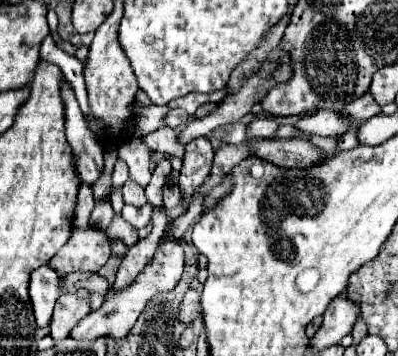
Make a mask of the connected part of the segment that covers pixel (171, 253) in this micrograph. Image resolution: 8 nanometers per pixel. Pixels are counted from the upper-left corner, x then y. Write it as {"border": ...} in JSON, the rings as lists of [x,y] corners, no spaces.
{"border":[[[167,233],[161,239],[161,245],[153,253],[151,261],[145,265],[145,269],[137,275],[137,279],[123,291],[119,293],[107,293],[103,305],[97,311],[91,311],[87,317],[83,317],[69,333],[73,339],[97,339],[97,337],[107,337],[107,339],[125,339],[131,331],[131,327],[137,323],[139,315],[143,313],[145,305],[155,299],[157,293],[167,293],[171,291],[183,273],[183,247],[179,247],[179,239]]]}

